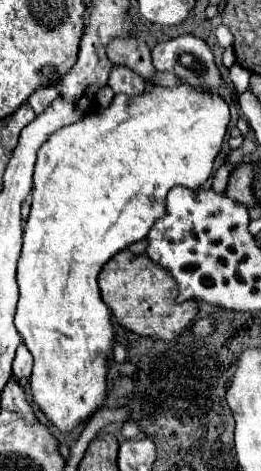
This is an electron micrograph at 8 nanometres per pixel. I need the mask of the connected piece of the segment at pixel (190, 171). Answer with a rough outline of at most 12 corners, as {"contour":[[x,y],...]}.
{"contour":[[184,82],[116,94],[38,150],[16,328],[74,430],[106,396],[98,272],[230,110]]}

